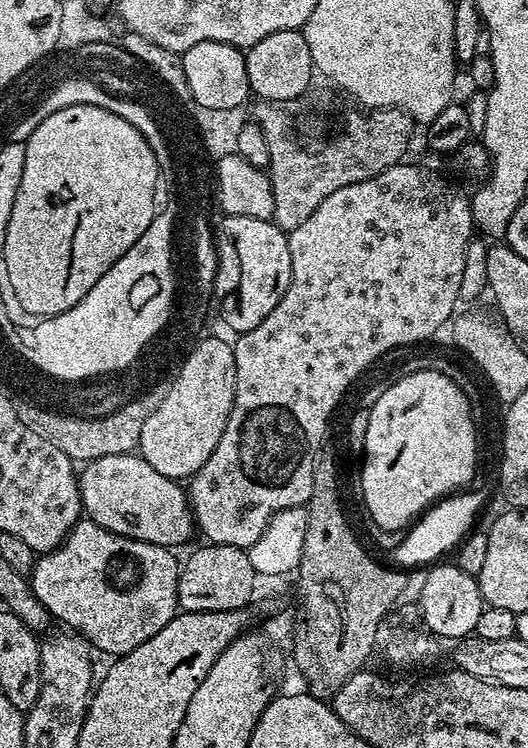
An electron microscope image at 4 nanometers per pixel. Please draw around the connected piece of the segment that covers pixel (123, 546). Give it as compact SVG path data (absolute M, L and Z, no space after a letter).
M81 518L53 552L45 552L37 559L30 577L32 593L53 621L61 620L64 626L83 636L97 653L109 652L109 657L119 658L134 650L134 646L142 646L146 638L154 638L166 622L176 617L180 608L178 580L181 566L176 555L173 549L114 534L93 520Z

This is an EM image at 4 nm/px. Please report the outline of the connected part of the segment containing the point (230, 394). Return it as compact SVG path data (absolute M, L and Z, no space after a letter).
M208 336L198 342L196 340L180 371L182 375L174 382L170 392L146 418L138 454L150 462L158 474L166 474L166 478L184 482L202 470L202 466L206 466L206 458L214 454L214 446L218 446L218 438L222 438L222 430L226 430L236 397L232 344L216 336Z

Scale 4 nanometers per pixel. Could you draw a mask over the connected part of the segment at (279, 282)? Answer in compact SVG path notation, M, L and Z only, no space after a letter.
M228 216L226 222L218 225L214 241L218 257L214 300L216 296L217 302L220 303L220 316L233 328L233 333L239 334L254 330L254 326L258 326L258 322L263 322L270 315L270 310L274 310L274 306L282 302L282 294L286 294L286 286L290 286L292 281L288 237L272 220Z

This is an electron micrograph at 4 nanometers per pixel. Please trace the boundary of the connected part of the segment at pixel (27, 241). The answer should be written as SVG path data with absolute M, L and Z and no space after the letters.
M98 103L98 104L97 104L97 105L96 105L96 106L66 106L66 107L65 107L65 108L63 108L63 109L62 109L62 110L58 110L58 114L50 114L50 118L46 118L46 122L42 122L42 126L38 126L38 130L34 130L34 131L33 131L33 132L32 132L32 133L31 133L31 134L30 134L30 136L29 136L29 138L28 138L28 140L27 140L27 141L25 141L25 143L24 143L24 144L23 144L23 148L24 148L24 153L25 153L25 154L26 154L26 166L25 166L25 168L24 168L24 169L22 169L22 186L18 186L18 198L14 198L14 210L10 210L10 226L6 226L6 242L5 242L5 243L4 243L4 244L3 244L3 246L2 246L2 252L4 252L4 272L5 272L5 274L6 274L6 275L8 275L8 284L9 284L9 286L10 286L10 287L12 287L12 296L13 296L13 298L14 298L14 299L16 299L16 300L17 300L17 302L18 302L18 303L20 303L20 308L21 308L21 310L22 310L22 311L24 311L24 312L29 312L29 314L30 314L30 315L32 315L32 316L34 316L34 317L33 317L33 318L45 318L45 317L53 317L53 316L57 316L57 315L58 315L58 314L62 314L62 313L63 313L63 312L65 312L65 311L66 311L66 310L70 310L70 309L71 309L71 308L73 308L73 307L74 307L74 306L78 306L78 302L82 302L82 298L86 298L86 294L90 294L90 286L94 286L94 282L98 282L98 278L102 278L102 274L106 274L106 270L110 270L110 266L114 266L114 262L118 262L118 258L122 258L122 254L126 254L126 250L130 250L130 246L134 246L134 242L138 242L138 238L142 238L142 234L146 234L146 230L147 230L147 229L148 229L148 227L149 227L149 226L150 226L150 222L154 222L154 218L155 218L155 216L156 216L156 213L157 213L157 211L158 211L158 202L157 202L157 204L156 204L156 184L157 184L157 188L158 188L158 181L159 181L159 180L160 180L160 179L161 179L161 172L160 172L160 168L159 168L159 166L158 166L158 165L157 165L157 164L156 164L156 160L155 160L155 156L154 156L154 152L153 152L153 151L152 151L152 150L151 150L151 148L150 148L150 146L149 146L149 145L148 145L148 144L147 144L147 140L146 140L146 138L144 138L144 137L143 137L143 135L142 135L142 133L140 133L140 132L139 132L139 131L138 131L138 130L137 130L137 129L136 129L136 128L135 128L135 127L134 127L134 126L132 126L132 125L131 125L131 122L130 122L130 121L129 121L129 120L128 120L128 118L127 118L127 115L120 115L120 114L118 114L118 113L116 113L116 112L114 112L114 111L112 111L112 110L111 110L111 109L109 109L109 108L108 108L108 107L105 107L105 105L104 105L104 104L103 104L103 103Z

